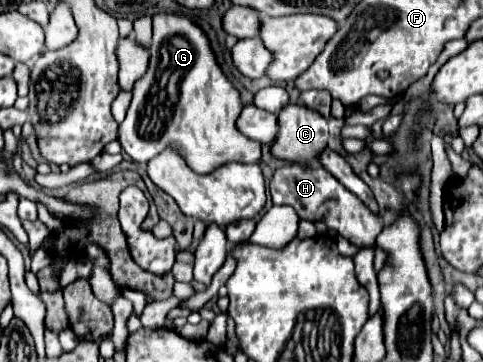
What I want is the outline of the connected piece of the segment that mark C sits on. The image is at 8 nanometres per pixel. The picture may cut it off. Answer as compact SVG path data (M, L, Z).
M287 104L279 112L279 136L271 152L285 162L307 164L317 160L327 138L327 120L319 112L303 104Z

